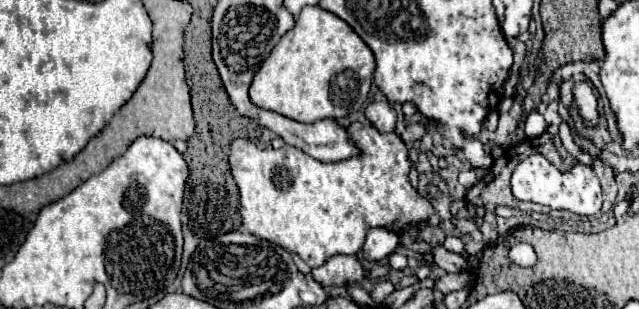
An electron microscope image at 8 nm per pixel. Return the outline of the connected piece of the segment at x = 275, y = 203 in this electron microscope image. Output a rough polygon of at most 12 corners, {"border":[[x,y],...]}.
{"border":[[396,133],[318,161],[234,139],[242,227],[310,267],[434,207]]}

